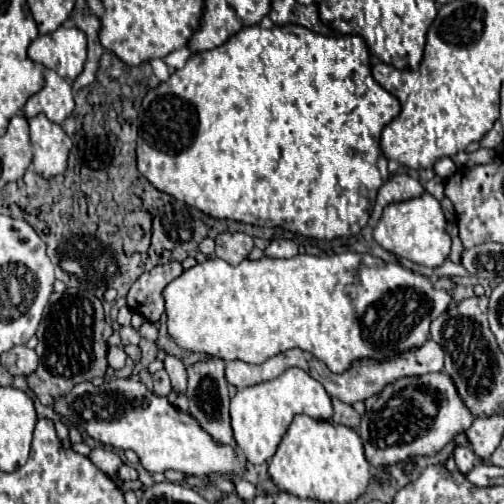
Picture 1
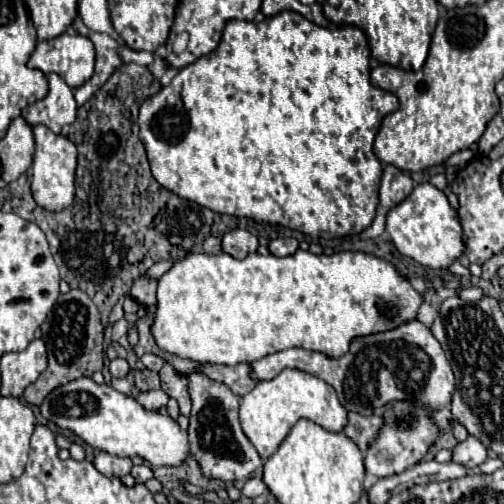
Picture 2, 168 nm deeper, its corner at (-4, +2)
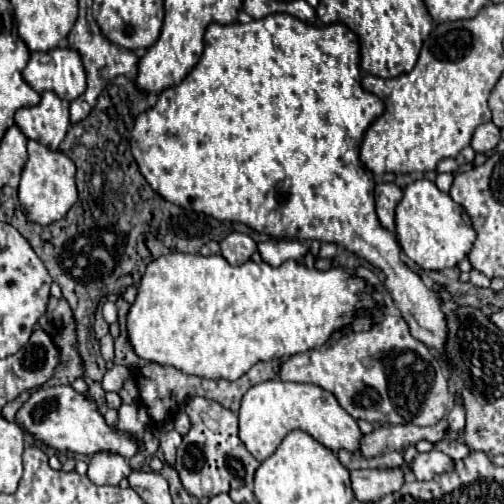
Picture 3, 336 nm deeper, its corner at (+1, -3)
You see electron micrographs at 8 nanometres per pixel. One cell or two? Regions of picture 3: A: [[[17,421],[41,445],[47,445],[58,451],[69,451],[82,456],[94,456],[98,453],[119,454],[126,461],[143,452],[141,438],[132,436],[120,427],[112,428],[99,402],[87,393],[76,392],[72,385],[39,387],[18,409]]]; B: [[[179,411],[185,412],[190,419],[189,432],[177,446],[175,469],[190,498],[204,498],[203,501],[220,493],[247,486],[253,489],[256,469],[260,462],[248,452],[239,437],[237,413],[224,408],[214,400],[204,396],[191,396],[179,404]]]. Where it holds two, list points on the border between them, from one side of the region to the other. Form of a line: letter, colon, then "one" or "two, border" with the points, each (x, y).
A: one
B: one

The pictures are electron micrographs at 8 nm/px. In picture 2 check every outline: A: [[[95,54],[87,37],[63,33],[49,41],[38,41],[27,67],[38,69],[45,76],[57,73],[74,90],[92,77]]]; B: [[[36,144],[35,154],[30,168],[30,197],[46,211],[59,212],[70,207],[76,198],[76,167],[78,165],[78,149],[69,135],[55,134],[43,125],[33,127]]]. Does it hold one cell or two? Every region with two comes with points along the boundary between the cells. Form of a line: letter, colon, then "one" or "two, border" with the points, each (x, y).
A: one
B: one

